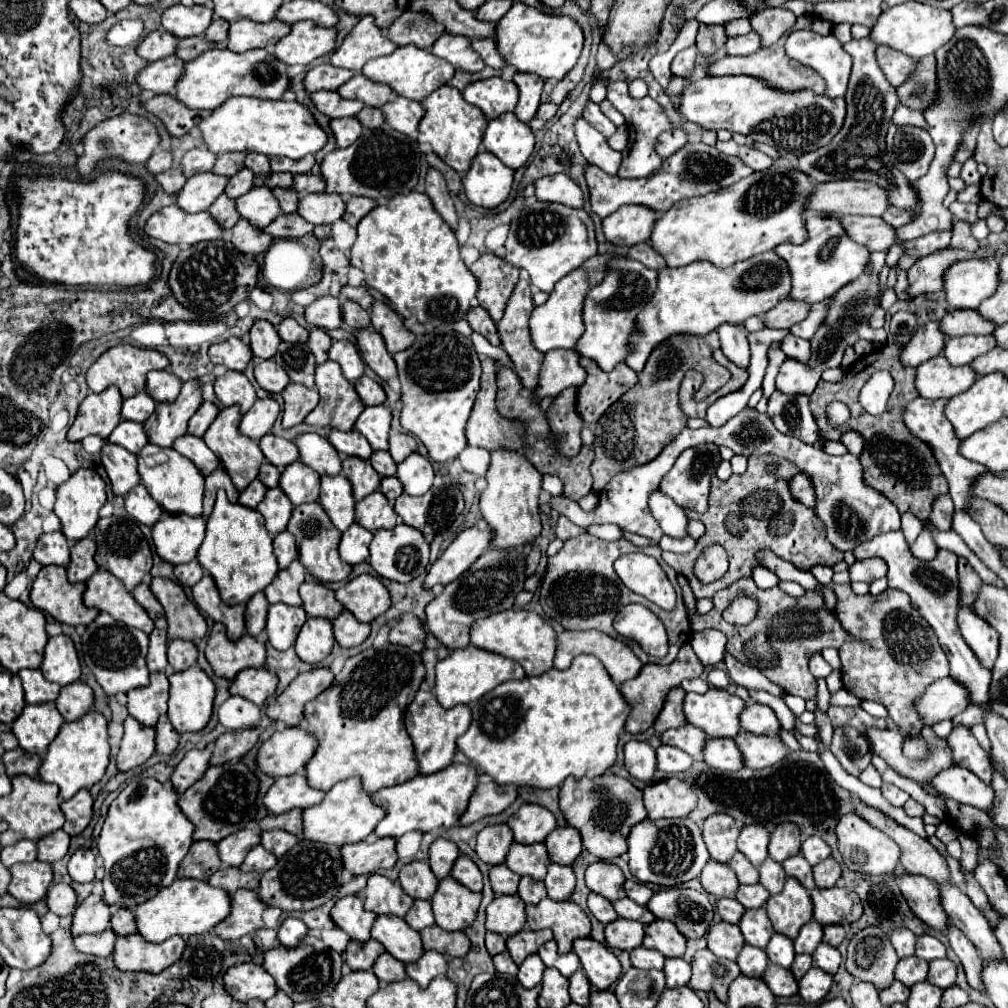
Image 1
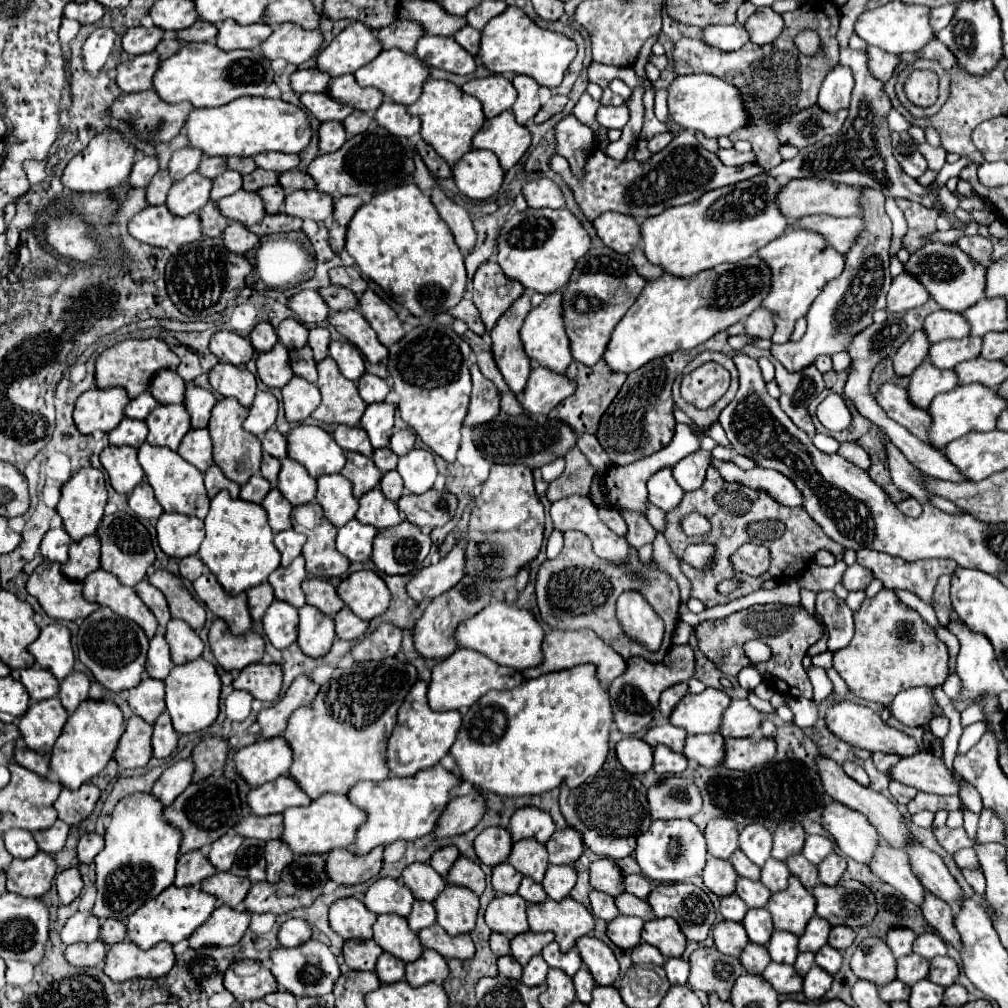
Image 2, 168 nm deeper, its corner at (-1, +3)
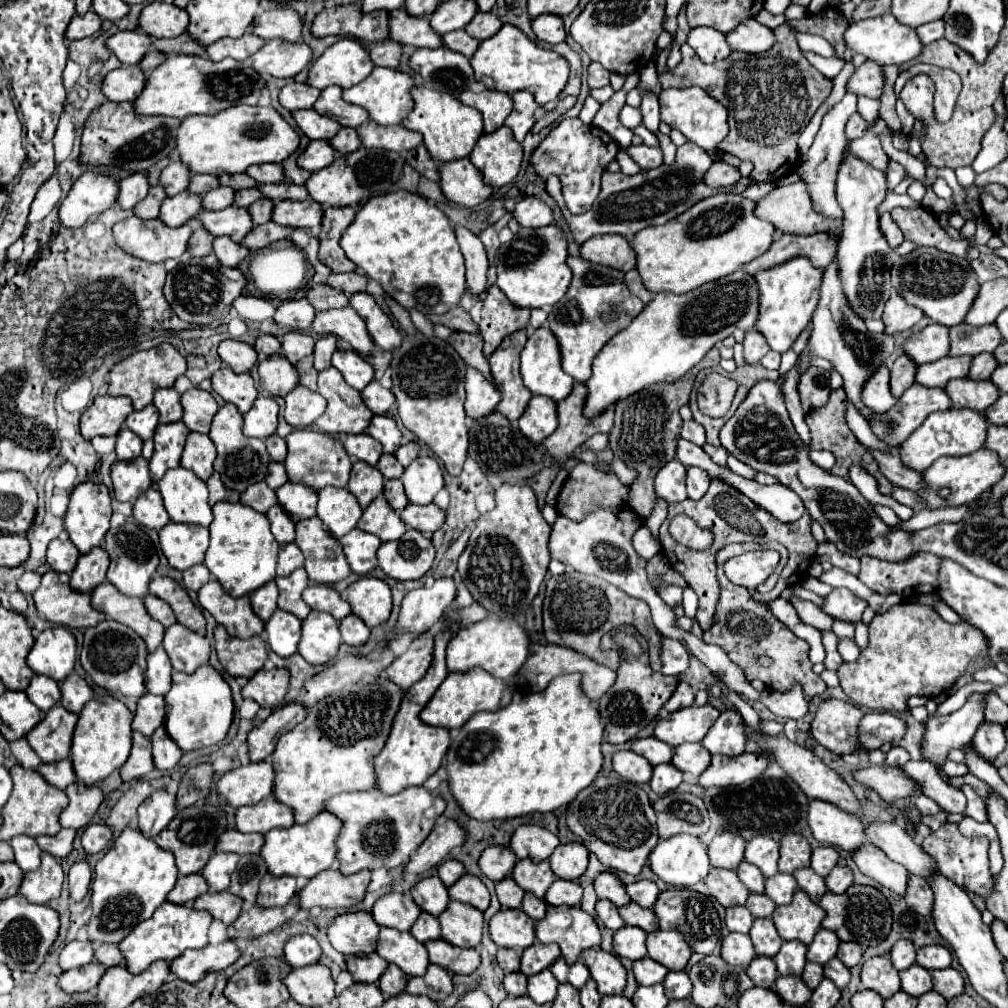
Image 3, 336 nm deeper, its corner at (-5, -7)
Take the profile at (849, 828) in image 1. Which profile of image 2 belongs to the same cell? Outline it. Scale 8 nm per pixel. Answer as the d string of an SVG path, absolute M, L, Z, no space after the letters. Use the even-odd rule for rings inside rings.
M830 802L822 812L822 828L834 836L838 848L848 858L864 864L870 862L878 846L878 832L866 816L844 804Z

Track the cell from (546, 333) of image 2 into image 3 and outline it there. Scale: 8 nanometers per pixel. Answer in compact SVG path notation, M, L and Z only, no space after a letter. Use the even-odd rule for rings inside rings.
M540 326L528 336L520 354L522 380L532 394L542 394L554 402L566 398L572 390L574 378L562 370L562 356L558 342L548 326Z

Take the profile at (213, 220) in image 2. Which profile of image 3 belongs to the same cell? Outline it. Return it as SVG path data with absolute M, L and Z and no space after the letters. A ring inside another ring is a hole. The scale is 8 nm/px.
M196 224L194 226L194 232L192 232L192 238L188 242L188 252L192 256L206 256L206 254L212 254L214 250L214 240L216 236L210 234L204 226Z

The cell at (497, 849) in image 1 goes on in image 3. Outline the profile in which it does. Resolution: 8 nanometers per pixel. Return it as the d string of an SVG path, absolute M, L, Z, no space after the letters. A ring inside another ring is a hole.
M488 846L482 856L480 856L480 870L484 872L484 876L488 876L490 880L502 880L506 878L514 864L516 864L516 854L506 848L506 846Z

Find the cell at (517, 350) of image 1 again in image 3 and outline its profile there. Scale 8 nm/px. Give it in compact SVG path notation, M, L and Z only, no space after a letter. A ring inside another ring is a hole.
M518 330L504 338L498 350L490 356L490 368L496 382L496 388L502 394L498 412L506 414L510 420L518 420L526 410L528 400L532 398L520 378L520 350L526 344L526 330Z

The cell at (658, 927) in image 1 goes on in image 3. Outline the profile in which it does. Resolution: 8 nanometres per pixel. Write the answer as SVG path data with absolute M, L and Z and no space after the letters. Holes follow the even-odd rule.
M678 930L650 932L646 938L646 948L648 956L664 964L668 970L684 970L688 958L692 956L692 948L682 938L682 934L678 934Z

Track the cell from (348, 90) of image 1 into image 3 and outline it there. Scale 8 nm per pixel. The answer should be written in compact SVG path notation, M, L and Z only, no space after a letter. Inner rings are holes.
M340 86L324 88L320 98L314 104L314 110L336 120L338 124L350 126L350 128L358 128L358 126L362 126L364 122L370 120L370 114L362 106L354 106L354 104L350 104L342 98Z

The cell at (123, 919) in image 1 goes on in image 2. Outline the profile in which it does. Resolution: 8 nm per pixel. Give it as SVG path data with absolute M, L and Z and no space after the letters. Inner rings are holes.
M108 918L102 922L102 928L100 928L100 940L108 946L116 944L116 942L124 942L126 940L126 926L124 922L120 920L114 920L114 918Z

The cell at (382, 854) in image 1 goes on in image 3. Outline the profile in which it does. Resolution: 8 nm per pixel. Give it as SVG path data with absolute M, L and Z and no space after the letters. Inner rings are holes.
M328 868L308 880L300 890L300 908L350 908L364 898L370 874L370 870L362 870L358 874L344 876L338 868Z

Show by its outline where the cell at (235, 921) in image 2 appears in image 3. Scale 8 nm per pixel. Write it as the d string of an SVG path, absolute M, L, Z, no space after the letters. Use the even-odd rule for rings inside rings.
M224 940L218 946L204 946L202 950L186 950L182 958L176 958L170 962L170 970L186 980L186 982L198 982L198 978L204 978L208 972L224 970L226 966L234 964L240 958L240 950L234 940Z

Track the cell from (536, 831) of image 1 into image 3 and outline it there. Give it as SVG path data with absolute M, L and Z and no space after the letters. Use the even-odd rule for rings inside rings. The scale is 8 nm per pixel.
M518 826L512 834L510 848L518 858L532 858L534 862L550 858L554 848L560 844L558 836L542 826Z

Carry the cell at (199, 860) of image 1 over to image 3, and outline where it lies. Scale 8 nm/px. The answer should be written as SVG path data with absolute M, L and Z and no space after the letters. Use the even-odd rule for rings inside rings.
M202 874L178 876L174 890L168 894L168 900L174 904L192 904L200 894L206 894L208 890L210 886Z

